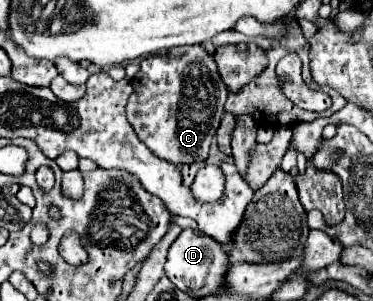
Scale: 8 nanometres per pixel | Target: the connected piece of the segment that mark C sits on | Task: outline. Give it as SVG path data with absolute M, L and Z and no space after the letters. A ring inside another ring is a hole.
M201 45L175 47L149 55L131 79L133 93L127 101L127 119L137 137L161 159L173 165L203 163L211 139L223 119L227 87L219 77L213 55Z

